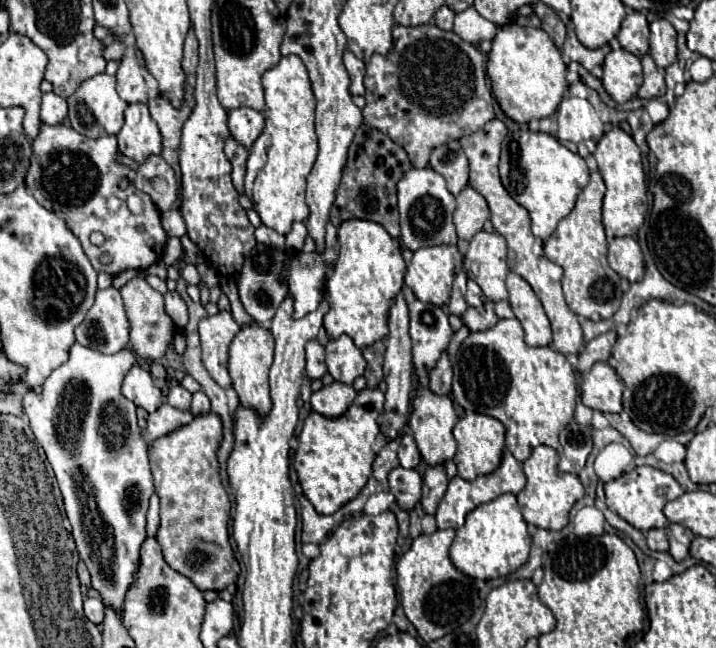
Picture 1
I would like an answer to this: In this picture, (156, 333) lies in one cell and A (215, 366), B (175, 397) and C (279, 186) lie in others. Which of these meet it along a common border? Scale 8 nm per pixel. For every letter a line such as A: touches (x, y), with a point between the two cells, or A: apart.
A: apart
B: apart
C: apart

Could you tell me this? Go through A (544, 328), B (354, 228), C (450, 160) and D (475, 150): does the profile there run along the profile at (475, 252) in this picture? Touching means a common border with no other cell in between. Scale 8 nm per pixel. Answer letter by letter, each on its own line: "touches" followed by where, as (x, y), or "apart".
A: touches (506, 286)
B: apart
C: apart
D: touches (507, 248)

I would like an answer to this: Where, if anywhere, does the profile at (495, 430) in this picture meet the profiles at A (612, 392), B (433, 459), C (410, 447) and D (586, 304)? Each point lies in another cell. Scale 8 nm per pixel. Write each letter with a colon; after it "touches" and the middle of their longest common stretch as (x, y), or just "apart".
A: apart
B: touches (454, 438)
C: apart
D: apart

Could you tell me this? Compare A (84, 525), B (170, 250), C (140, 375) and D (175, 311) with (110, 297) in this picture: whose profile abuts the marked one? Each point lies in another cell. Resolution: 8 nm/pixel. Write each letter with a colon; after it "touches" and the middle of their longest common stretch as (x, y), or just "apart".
A: touches (98, 350)
B: apart
C: apart
D: apart

